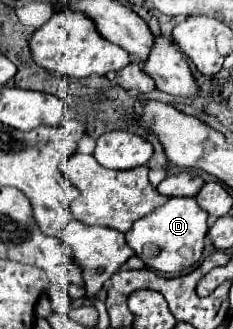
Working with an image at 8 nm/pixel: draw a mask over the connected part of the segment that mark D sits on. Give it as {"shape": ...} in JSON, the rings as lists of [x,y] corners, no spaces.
{"shape":[[[170,197],[162,207],[142,217],[126,233],[126,243],[144,259],[146,267],[160,273],[180,273],[192,267],[204,249],[204,237],[208,231],[208,213],[204,213],[194,197]]]}

